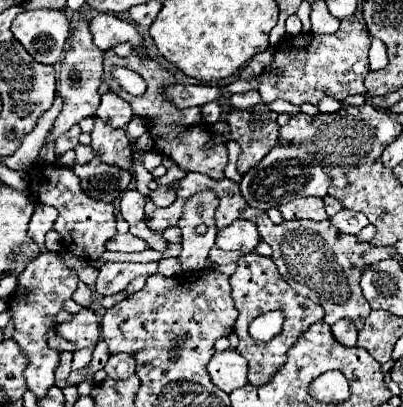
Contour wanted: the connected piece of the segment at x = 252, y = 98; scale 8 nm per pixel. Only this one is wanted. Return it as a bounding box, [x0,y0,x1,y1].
[231,90,261,108]

